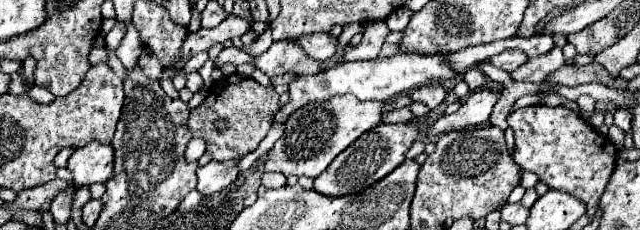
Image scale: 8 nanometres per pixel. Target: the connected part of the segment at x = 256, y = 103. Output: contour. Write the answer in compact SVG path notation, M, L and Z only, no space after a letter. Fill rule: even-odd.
M231 74L213 82L203 104L191 110L187 126L193 136L203 138L207 142L207 152L213 156L213 160L223 162L253 152L259 142L267 136L273 114L279 108L279 94L271 84L261 86L253 78Z

